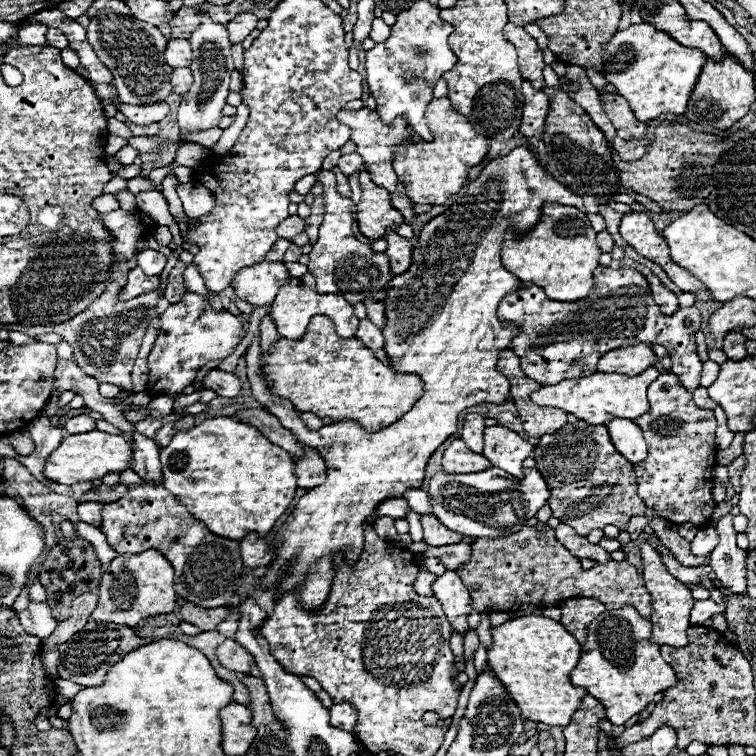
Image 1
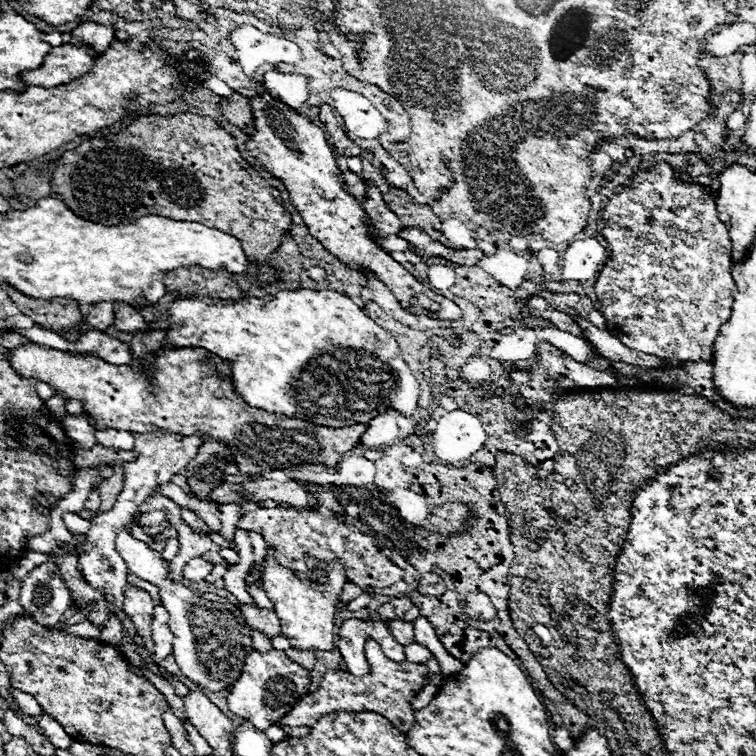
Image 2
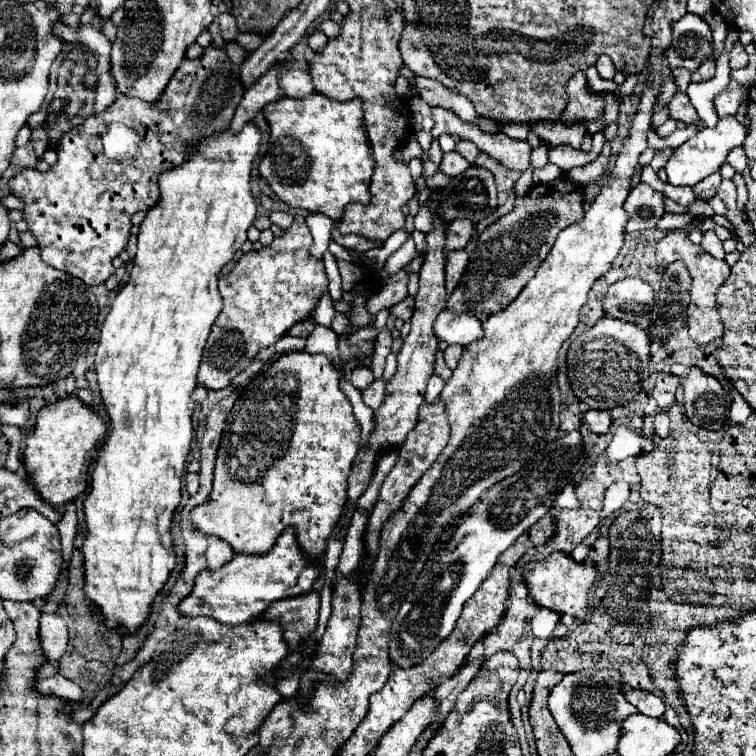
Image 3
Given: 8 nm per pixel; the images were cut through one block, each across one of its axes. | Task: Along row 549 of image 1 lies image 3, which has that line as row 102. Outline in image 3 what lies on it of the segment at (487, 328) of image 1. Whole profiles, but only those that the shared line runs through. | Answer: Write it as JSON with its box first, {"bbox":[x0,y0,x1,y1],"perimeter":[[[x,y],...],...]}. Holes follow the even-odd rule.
{"bbox":[260,94,374,220],"perimeter":[[[312,94],[304,100],[280,98],[264,108],[272,130],[268,154],[260,162],[260,174],[280,200],[308,212],[320,212],[332,220],[342,218],[346,204],[370,204],[370,178],[374,158],[364,130],[362,100],[330,100]]]}

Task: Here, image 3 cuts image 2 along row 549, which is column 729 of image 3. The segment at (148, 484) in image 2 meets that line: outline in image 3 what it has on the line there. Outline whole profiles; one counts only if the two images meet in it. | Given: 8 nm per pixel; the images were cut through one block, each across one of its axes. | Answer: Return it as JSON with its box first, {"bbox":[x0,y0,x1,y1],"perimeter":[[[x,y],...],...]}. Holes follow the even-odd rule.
{"bbox":[716,82,746,118],"perimeter":[[[730,82],[728,88],[716,98],[716,112],[720,118],[724,116],[732,116],[736,114],[738,110],[738,104],[746,98],[746,92],[744,92],[744,86],[740,86],[738,82]]]}

